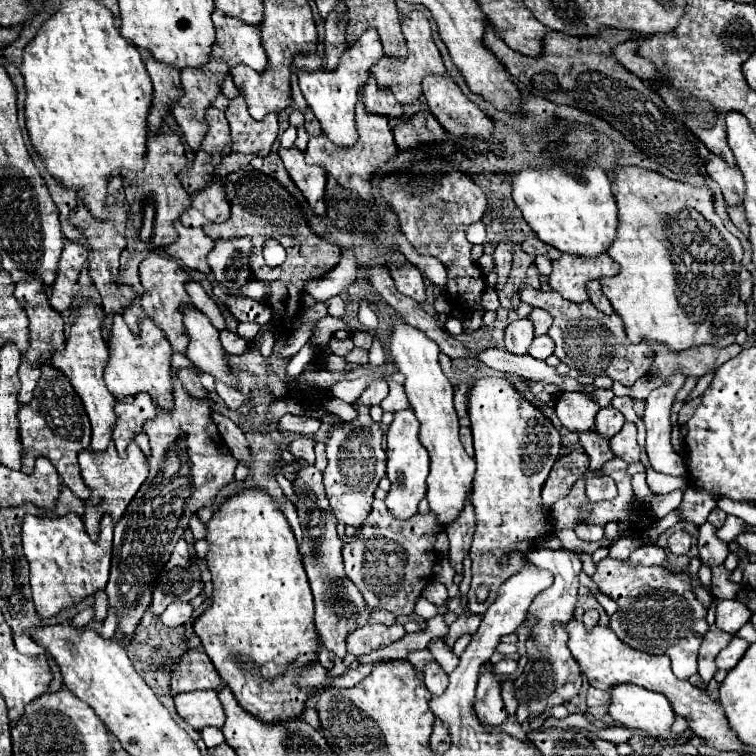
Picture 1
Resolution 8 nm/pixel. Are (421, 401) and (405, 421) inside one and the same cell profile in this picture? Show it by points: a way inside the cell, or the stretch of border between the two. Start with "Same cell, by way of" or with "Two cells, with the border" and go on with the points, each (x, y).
Two cells, with the border (410, 407), (414, 410), (418, 422), (420, 422), (420, 442), (422, 442), (430, 455), (430, 471), (427, 477), (425, 498)

